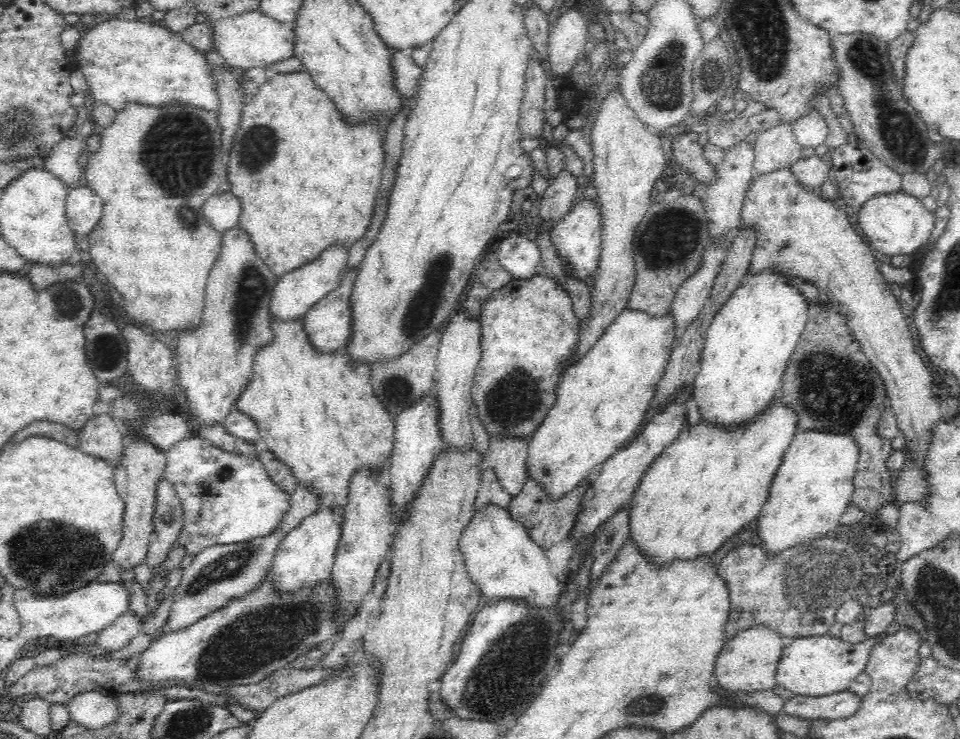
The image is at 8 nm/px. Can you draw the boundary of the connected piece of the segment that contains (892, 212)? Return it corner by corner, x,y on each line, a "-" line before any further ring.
903,192
869,199
857,219
866,242
877,254
890,257
918,256
918,248
928,243
935,230
935,214
924,208
922,200

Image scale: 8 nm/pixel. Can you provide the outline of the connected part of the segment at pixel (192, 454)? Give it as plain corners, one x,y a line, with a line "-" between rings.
192,434
165,451
165,455
167,464
163,478
174,487
183,510
182,532
177,544
172,547
184,545
188,554
196,556
212,545
238,544
264,538
280,526
282,518
290,510
291,494
270,479
262,461
256,456
222,450
209,440

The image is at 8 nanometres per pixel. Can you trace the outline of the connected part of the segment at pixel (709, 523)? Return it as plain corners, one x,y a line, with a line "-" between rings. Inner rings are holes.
780,394
745,423
726,426
702,420
695,426
686,426
678,438
654,459
639,481
630,502
629,536
657,563
675,558
712,555
724,544
724,540
758,518
768,500
770,486
782,464
782,458
797,433
796,426
798,414
782,401

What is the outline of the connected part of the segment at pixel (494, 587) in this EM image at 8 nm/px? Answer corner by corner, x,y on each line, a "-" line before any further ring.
487,502
478,509
474,508
470,522
462,531
459,549
471,581
480,587
486,598
491,601
501,598
526,599
532,605
556,608
563,589
560,588
560,583
551,572
550,563
546,560
542,547
530,538
525,525
510,516
508,509
493,502

